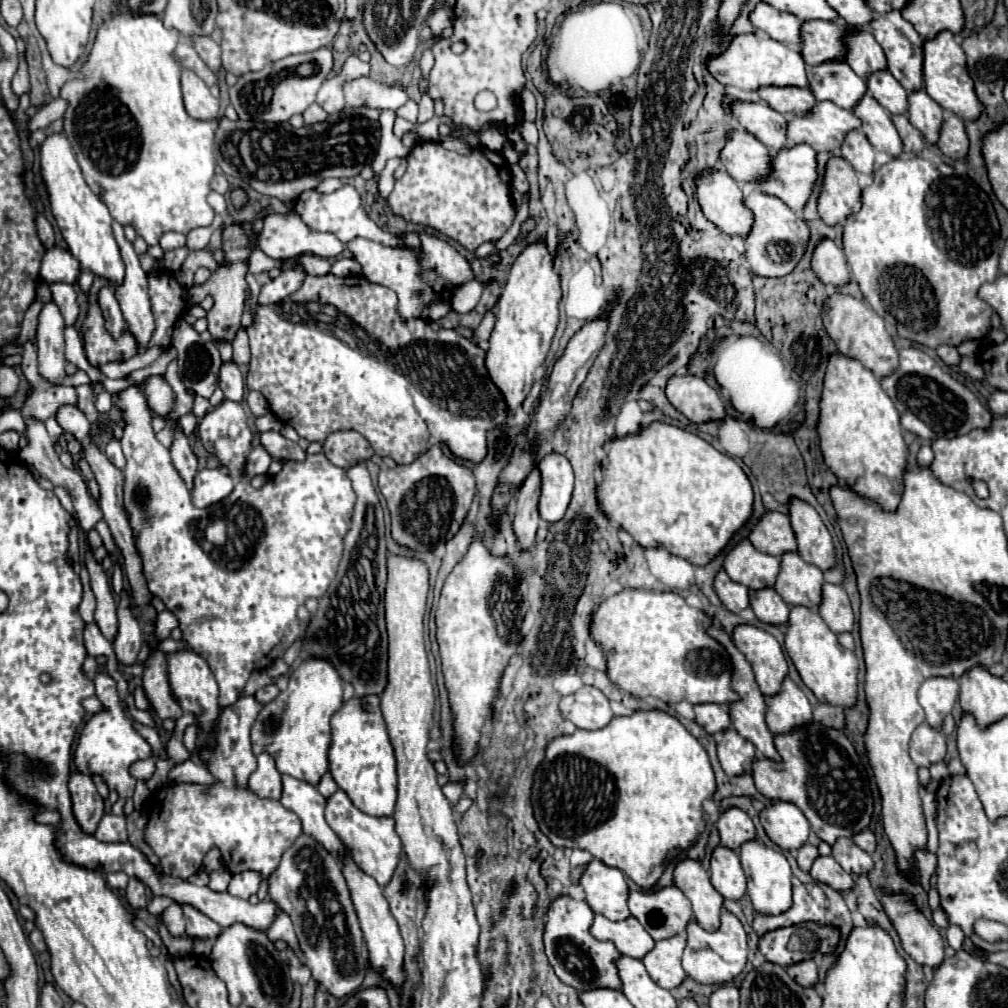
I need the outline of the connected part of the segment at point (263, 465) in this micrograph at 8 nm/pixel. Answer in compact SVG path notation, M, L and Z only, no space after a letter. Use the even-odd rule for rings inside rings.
M265 446L253 448L251 456L247 458L247 478L253 478L257 474L267 474L267 468L269 468L271 462L273 462L273 458L265 450Z

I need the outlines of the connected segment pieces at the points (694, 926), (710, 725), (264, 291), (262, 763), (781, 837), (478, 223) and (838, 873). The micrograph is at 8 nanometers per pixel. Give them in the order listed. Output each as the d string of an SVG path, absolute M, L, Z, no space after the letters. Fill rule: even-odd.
M729 910L721 912L721 926L713 932L703 930L695 920L687 924L687 948L683 954L683 970L701 984L723 984L733 980L747 962L747 934L743 924Z
M695 704L695 722L705 728L709 734L723 732L731 726L731 718L727 716L725 704Z
M287 268L287 270L283 270L277 278L273 278L271 282L267 282L261 288L259 302L261 304L273 304L273 302L279 302L279 300L291 296L293 292L297 292L303 286L305 276L307 274L301 268Z
M267 752L257 756L257 770L249 776L249 790L255 792L259 798L279 800L283 792L281 774L275 768L275 760L267 756Z
M773 800L759 812L759 820L773 844L781 850L797 850L807 842L809 820L791 802Z
M419 140L407 156L407 170L403 178L395 182L387 206L405 222L433 228L447 238L457 240L463 248L475 250L485 242L497 242L515 220L515 206L511 198L511 170L503 156L489 148L471 148L469 154L459 154L443 148L439 142Z
M817 856L813 866L811 866L811 872L809 872L817 882L823 882L823 884L829 884L831 888L835 890L849 890L853 888L853 880L851 876L835 862L833 856Z

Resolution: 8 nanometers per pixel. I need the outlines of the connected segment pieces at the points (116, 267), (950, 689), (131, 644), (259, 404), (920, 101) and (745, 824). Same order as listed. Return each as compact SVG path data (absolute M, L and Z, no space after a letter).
M63 132L49 134L39 148L39 160L51 214L69 246L69 252L81 262L83 268L91 270L95 276L103 276L109 282L119 282L123 278L123 260L111 232L113 218L107 210L107 204L87 184L67 136Z
M933 676L927 678L919 686L919 704L925 710L925 720L933 728L939 728L943 718L951 712L957 694L959 694L959 680L957 678L943 678Z
M123 592L121 594L121 604L117 608L117 616L119 616L119 630L117 636L113 640L115 646L115 656L119 666L131 666L137 660L139 648L143 644L143 630L139 620L135 618L133 610L129 608L131 600L129 596Z
M249 392L249 394L247 394L247 406L249 406L251 412L257 414L257 416L269 412L269 404L267 404L267 400L265 400L259 392Z
M925 90L907 94L907 118L915 128L921 130L925 142L937 142L939 124L943 122L943 108L931 96L927 96Z
M727 808L717 820L717 830L721 844L731 850L737 850L743 842L755 838L755 826L741 808Z

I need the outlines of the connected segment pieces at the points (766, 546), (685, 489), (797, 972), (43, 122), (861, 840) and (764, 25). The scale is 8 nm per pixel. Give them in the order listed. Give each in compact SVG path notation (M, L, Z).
M767 510L749 532L749 540L761 552L781 556L783 552L797 552L795 534L789 526L789 516Z
M653 422L635 434L611 440L607 466L597 484L597 498L603 514L629 532L641 546L665 548L695 566L705 566L721 552L729 538L749 520L753 508L753 488L741 466L727 454L721 454L703 438L671 424Z
M801 960L797 964L791 964L787 968L787 974L797 982L797 984L803 984L803 986L811 986L817 982L817 964L815 960Z
M55 98L55 100L47 102L45 108L41 108L33 118L29 118L27 128L29 128L31 132L35 132L35 130L39 130L39 128L49 126L51 122L55 122L55 120L59 120L59 118L63 116L65 108L67 108L67 102L61 100L61 98Z
M861 830L859 834L855 834L853 836L853 842L861 848L861 850L865 850L865 852L869 852L869 854L873 854L873 850L875 850L875 836L873 836L873 832L871 830Z
M759 2L751 10L749 22L757 30L763 30L765 34L769 34L771 38L775 38L779 42L785 42L785 44L797 44L799 42L801 20L791 16L789 12L779 12L765 2Z

